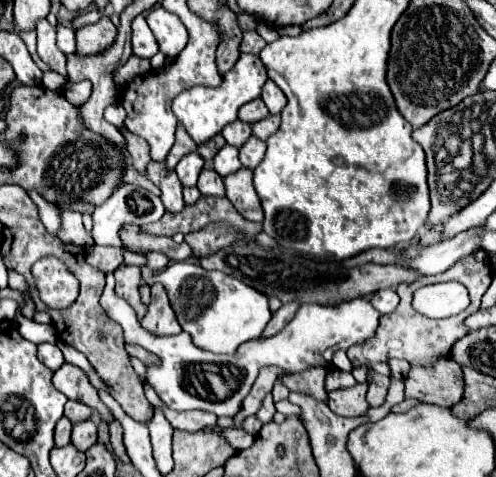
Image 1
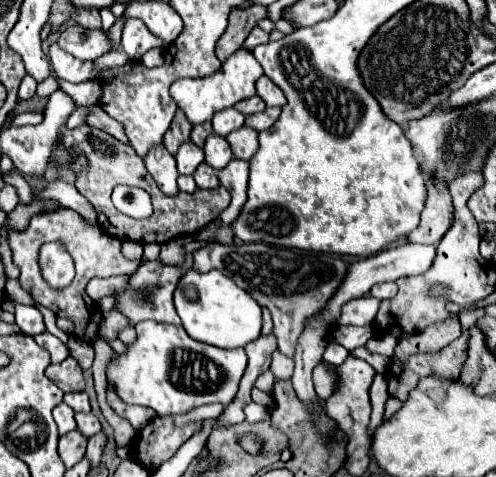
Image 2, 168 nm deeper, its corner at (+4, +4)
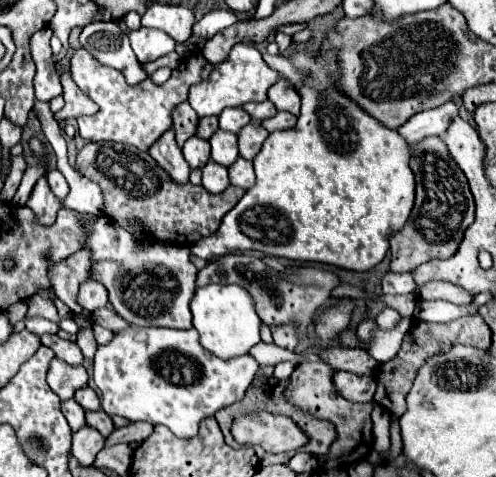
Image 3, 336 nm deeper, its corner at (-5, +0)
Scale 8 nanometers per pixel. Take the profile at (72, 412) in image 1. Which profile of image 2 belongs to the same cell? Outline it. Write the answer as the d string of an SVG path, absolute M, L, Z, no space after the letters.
M69 392L69 394L65 394L63 402L67 402L75 412L91 412L89 398L85 392Z

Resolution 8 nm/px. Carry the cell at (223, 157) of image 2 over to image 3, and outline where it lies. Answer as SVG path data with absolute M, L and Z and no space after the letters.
M218 130L212 138L210 138L210 144L212 144L212 160L222 164L222 166L232 166L238 158L238 138L236 134L232 132L224 132L224 130Z

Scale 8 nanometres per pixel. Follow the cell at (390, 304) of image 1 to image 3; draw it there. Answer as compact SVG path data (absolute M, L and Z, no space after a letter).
M388 272L382 278L382 292L384 294L410 294L414 290L416 290L416 284L414 284L410 272L404 272L404 274Z

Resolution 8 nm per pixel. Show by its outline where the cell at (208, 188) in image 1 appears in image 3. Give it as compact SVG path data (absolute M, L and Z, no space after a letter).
M210 160L204 168L202 168L202 186L212 192L212 194L218 194L222 192L226 186L228 186L228 172L224 166L216 164L214 160Z

